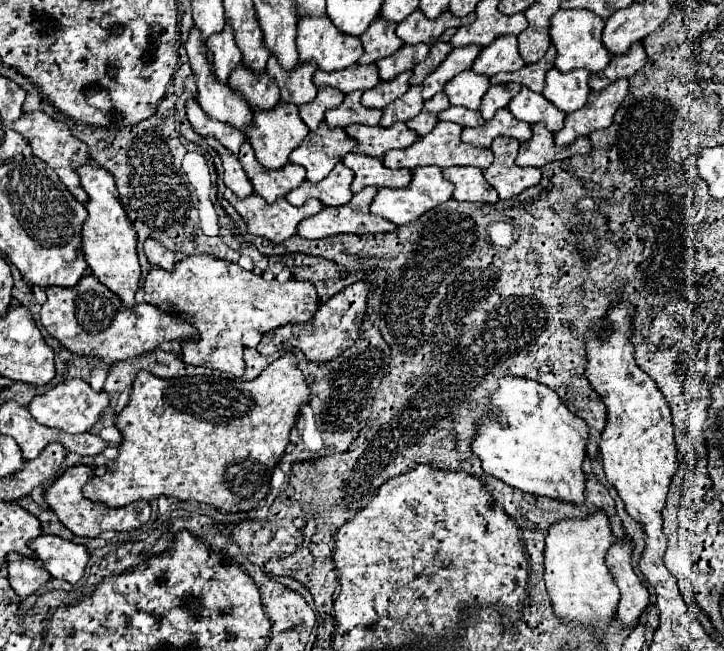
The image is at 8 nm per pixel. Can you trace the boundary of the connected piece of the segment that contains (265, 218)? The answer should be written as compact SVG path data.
M229 188L225 190L225 198L245 220L249 234L267 238L273 244L281 244L283 240L295 236L297 224L323 208L319 200L307 200L303 206L291 206L285 198L279 198L277 202L267 204L257 194L239 200Z

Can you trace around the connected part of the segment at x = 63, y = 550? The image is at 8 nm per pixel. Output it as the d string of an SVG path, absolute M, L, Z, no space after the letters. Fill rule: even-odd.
M41 534L31 540L29 546L53 578L67 580L69 584L77 584L81 580L89 560L89 552L83 544L73 544L61 536Z

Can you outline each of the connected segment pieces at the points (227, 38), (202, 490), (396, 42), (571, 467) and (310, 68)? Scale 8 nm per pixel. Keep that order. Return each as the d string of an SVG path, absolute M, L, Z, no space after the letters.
M225 26L223 32L209 36L207 48L213 52L213 72L217 80L221 84L227 84L229 74L235 70L235 66L241 64L241 54L239 54L239 48L235 46L231 28Z
M293 352L277 358L251 382L235 382L221 376L163 380L143 370L133 382L127 408L115 420L123 432L119 458L111 464L113 470L105 470L85 484L83 496L109 508L123 508L135 500L149 502L159 496L175 496L177 500L211 504L223 512L247 512L267 496L271 474L289 446L289 432L297 424L301 406L309 400L311 390L297 368Z
M377 18L363 34L361 42L365 48L365 54L359 58L361 66L375 64L381 58L391 56L403 46L403 40L395 34L395 24L387 22L383 18Z
M505 376L499 380L499 390L491 394L489 416L481 420L481 426L477 426L477 436L471 444L471 450L481 458L483 472L493 478L499 478L507 486L519 488L535 496L547 496L569 504L583 504L585 502L583 460L587 456L587 438L589 426L583 422L583 418L571 414L569 408L551 388L527 378Z
M269 58L267 62L267 70L265 74L271 76L279 90L281 90L281 102L287 104L307 104L313 102L313 98L317 96L317 88L313 86L313 72L317 68L313 64L299 64L295 66L293 72L285 72L281 70L277 58Z

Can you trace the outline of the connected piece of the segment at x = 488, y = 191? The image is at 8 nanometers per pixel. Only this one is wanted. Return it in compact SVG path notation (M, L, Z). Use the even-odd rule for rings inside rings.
M451 166L443 168L443 176L455 184L453 198L455 200L465 200L465 202L487 202L495 204L499 196L495 190L487 184L479 168L473 166Z

